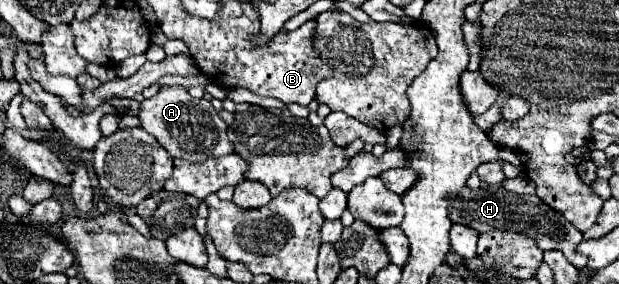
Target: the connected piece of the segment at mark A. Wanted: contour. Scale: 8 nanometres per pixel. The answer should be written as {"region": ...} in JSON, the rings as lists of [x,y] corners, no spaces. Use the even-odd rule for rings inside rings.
{"region":[[[161,86],[153,98],[141,102],[137,118],[141,128],[153,134],[173,158],[203,162],[207,158],[233,152],[231,142],[227,140],[227,124],[221,120],[211,102],[205,98],[193,98],[183,86]]]}

